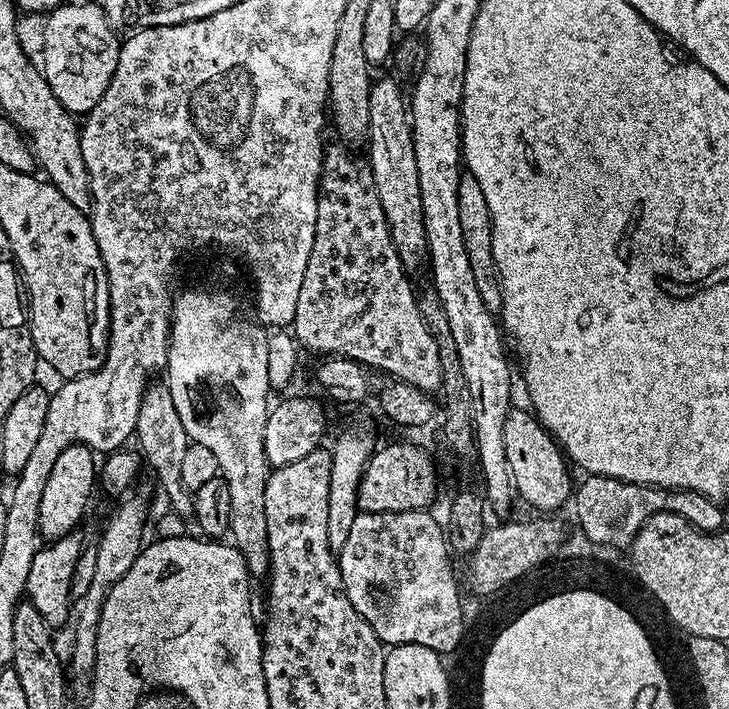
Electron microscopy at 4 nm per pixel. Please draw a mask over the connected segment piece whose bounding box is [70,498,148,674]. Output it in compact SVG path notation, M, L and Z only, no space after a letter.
M124 499L114 510L107 522L100 544L97 543L95 554L95 568L93 581L90 582L90 587L86 590L86 594L79 601L78 611L74 616L74 624L76 620L76 633L72 636L72 664L70 660L70 668L76 672L84 672L84 674L91 673L92 667L96 664L96 631L100 629L100 615L104 609L104 600L108 596L108 590L117 584L121 578L129 572L130 567L134 564L144 549L144 541L142 536L144 534L144 522L148 514L147 506L142 502L131 502L130 499Z

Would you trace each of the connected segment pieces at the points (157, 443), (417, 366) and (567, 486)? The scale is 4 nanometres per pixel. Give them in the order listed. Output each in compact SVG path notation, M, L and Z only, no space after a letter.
M160 382L149 383L148 388L144 391L142 398L142 406L138 406L138 422L136 423L135 443L140 443L138 447L139 455L142 457L143 463L148 464L156 471L156 480L160 483L162 491L168 495L171 511L178 513L179 516L185 518L192 516L192 497L193 493L182 482L182 461L185 458L186 450L189 446L188 435L186 434L186 426L182 426L182 418L178 418L178 409L174 406L174 398L170 398L170 390L167 383Z
M329 147L324 157L314 246L310 250L310 262L306 262L302 290L298 290L298 310L294 310L291 331L307 351L309 348L333 357L348 357L368 370L392 376L420 391L439 393L443 376L438 344L423 320L418 293L408 281L411 280L409 273L404 271L392 241L370 166L367 159L355 160L350 153L343 152L348 150L340 148Z
M513 407L506 418L506 426L502 426L502 442L506 442L506 462L510 462L512 471L512 483L515 491L532 508L537 508L537 513L552 514L555 508L560 508L564 503L569 503L574 492L574 479L568 473L570 469L569 461L566 459L561 447L551 434L544 429L539 418L535 416L527 407Z

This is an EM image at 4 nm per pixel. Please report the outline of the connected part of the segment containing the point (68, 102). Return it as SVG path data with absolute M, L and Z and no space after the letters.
M65 2L60 8L47 13L44 24L44 64L42 71L54 98L62 102L65 110L73 114L87 114L106 94L110 78L118 66L122 43L117 29L94 2L72 4Z

